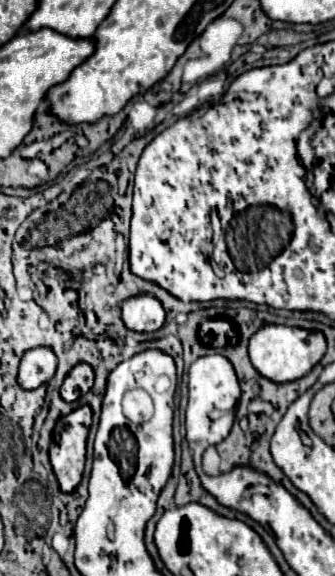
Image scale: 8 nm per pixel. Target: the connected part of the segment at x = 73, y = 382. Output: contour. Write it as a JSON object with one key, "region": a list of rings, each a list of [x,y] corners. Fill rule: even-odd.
{"region":[[[87,363],[75,365],[61,385],[61,397],[65,401],[77,401],[93,387],[93,369]]]}

